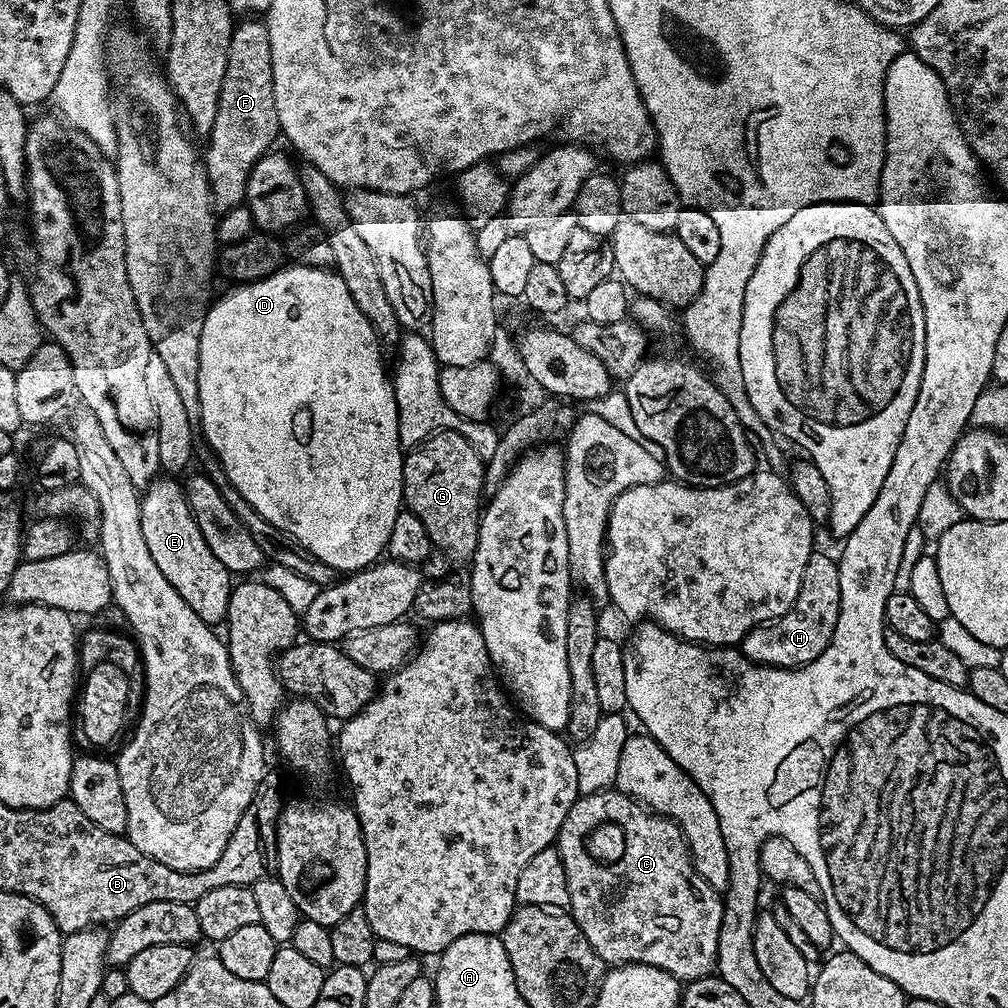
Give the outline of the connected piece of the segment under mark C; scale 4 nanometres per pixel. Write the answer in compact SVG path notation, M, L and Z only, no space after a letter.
M619 790L590 793L581 795L574 802L574 806L570 806L570 814L566 814L566 822L562 822L560 835L556 837L554 844L559 849L562 864L565 866L566 883L570 892L568 904L570 914L576 919L576 925L580 927L582 934L586 934L586 942L590 942L593 950L604 959L605 965L645 964L646 966L658 966L660 970L666 970L681 982L700 980L715 969L718 934L722 930L724 901L721 893L715 892L710 886L710 882L706 882L706 878L702 878L702 874L698 874L686 838L673 820L668 819L667 816L658 815L651 808L645 808L640 801Z

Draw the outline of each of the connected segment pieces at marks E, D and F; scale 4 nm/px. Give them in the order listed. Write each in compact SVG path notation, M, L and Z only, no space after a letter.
M157 478L143 489L140 497L140 517L142 518L142 538L146 538L146 546L158 570L178 594L202 618L202 622L213 626L223 625L228 615L230 594L234 587L233 573L229 572L218 558L214 558L214 550L206 546L206 538L202 538L202 530L198 530L198 522L194 522L194 514L184 497L184 486L176 478Z
M293 263L291 266L280 268L266 278L250 280L233 288L236 289L233 292L226 293L221 300L216 298L209 303L206 322L202 322L202 342L198 354L198 402L200 403L199 431L204 432L203 443L211 448L212 453L222 462L222 466L226 470L226 478L230 478L230 482L238 490L238 494L242 494L242 498L246 498L246 502L250 502L252 509L262 518L266 518L266 522L278 526L278 530L282 530L293 536L298 542L302 542L302 546L306 546L306 550L310 550L310 554L314 554L314 558L326 562L326 566L335 568L337 573L340 574L358 572L361 568L367 568L377 563L385 555L388 539L390 538L390 526L394 526L394 518L398 518L404 503L404 458L406 455L405 449L401 448L399 444L398 406L395 404L395 390L393 381L390 379L389 369L388 372L384 369L384 356L380 353L380 348L382 349L380 337L376 335L374 326L370 326L366 314L362 314L362 310L358 310L354 298L350 298L350 290L346 290L346 282L341 278L340 273L335 270Z
M244 18L232 29L230 54L226 54L226 78L218 98L218 114L214 114L212 132L206 137L208 152L203 153L212 206L223 214L244 204L246 182L250 170L273 147L281 135L278 110L274 106L274 74L270 54L268 25L260 18Z

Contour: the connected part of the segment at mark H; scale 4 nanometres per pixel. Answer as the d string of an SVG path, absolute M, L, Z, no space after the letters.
M820 550L813 551L806 562L806 570L802 574L802 586L798 590L798 598L786 614L769 624L759 624L754 630L741 638L738 650L747 660L756 664L765 664L771 668L800 668L804 664L814 662L826 646L834 638L834 630L838 626L840 613L840 566Z

